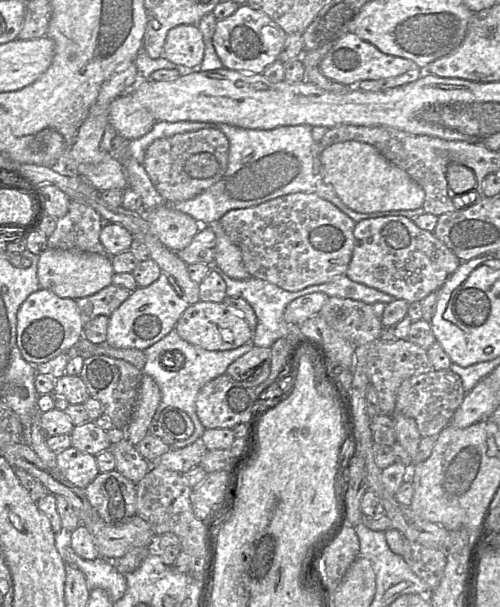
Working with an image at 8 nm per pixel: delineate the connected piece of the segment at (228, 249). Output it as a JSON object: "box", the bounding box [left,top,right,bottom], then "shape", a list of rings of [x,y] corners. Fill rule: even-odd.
{"box":[207,223,250,280],"shape":[[[210,223],[207,226],[211,227],[216,236],[214,265],[232,279],[244,280],[249,278],[250,274],[243,264],[239,247],[229,239],[220,223]]]}

